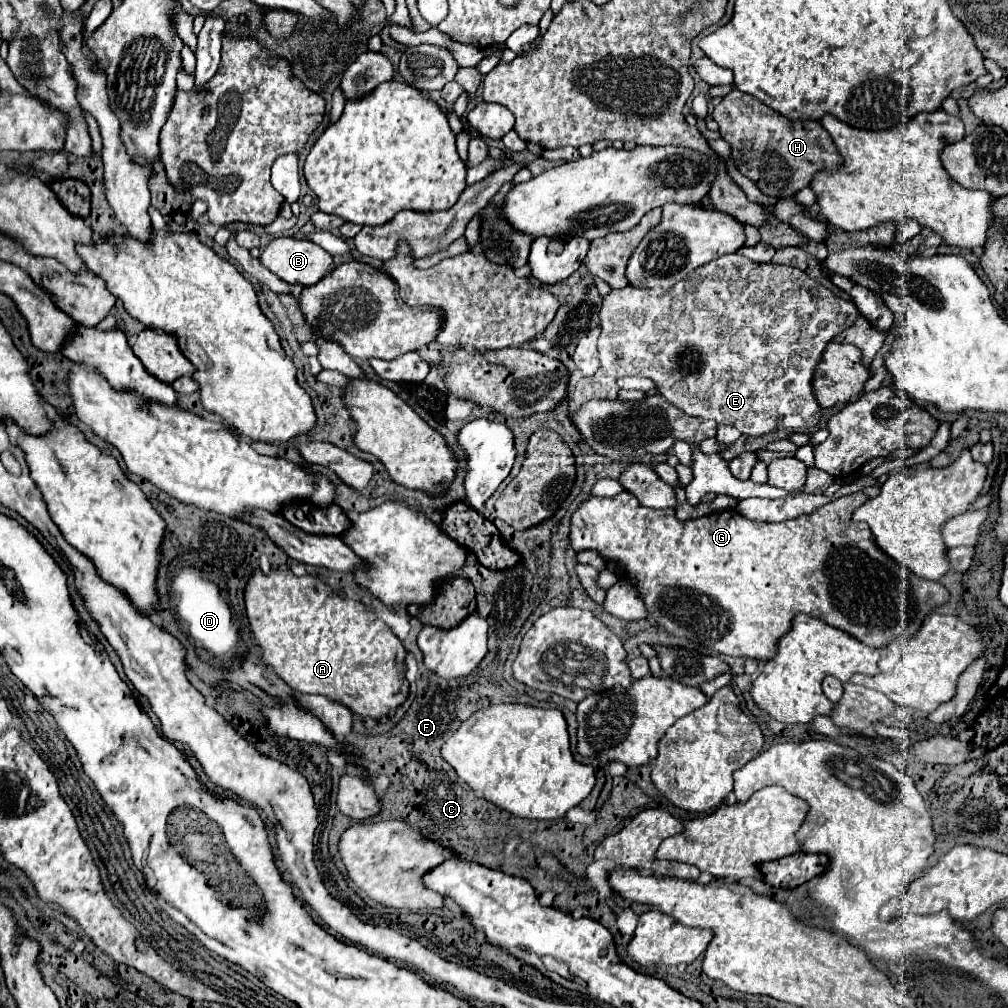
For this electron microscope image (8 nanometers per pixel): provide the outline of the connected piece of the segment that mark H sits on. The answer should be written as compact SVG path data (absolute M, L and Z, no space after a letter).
M732 88L722 102L714 108L712 118L720 126L722 138L732 146L732 160L740 174L748 176L764 194L778 196L778 198L790 198L796 190L810 184L812 176L818 170L834 170L842 162L832 138L824 130L824 126L818 120L790 120L778 112L774 112L770 106L758 102L758 98L740 92L738 88Z

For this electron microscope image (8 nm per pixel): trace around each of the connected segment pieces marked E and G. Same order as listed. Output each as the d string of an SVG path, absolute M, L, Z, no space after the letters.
M728 254L728 256L722 256L718 260L708 262L706 266L696 268L684 280L674 284L670 290L636 288L636 286L630 286L630 284L626 288L610 290L602 298L602 308L600 308L602 334L598 338L598 354L600 354L600 364L602 364L602 370L606 372L606 376L610 376L614 380L624 378L624 376L646 376L646 378L654 380L658 392L668 402L674 402L682 412L686 412L690 416L712 418L712 420L722 422L722 424L732 424L742 434L748 434L748 436L760 436L760 434L772 432L772 430L776 430L780 426L796 430L796 432L806 432L810 428L816 428L818 422L820 422L820 416L822 416L820 406L812 396L812 372L814 372L814 366L820 360L824 346L836 334L840 334L844 328L848 328L856 320L856 316L858 316L858 310L850 300L844 300L844 298L836 296L832 290L828 290L822 284L814 282L802 270L798 270L794 266L772 264L772 262L756 264L752 260L746 260L740 254Z
M622 490L614 498L592 496L582 502L571 518L569 538L576 552L594 550L606 562L622 568L622 576L632 580L638 596L644 600L650 622L672 636L688 638L714 652L768 660L774 656L776 642L790 628L796 612L820 618L868 646L882 648L896 638L910 638L922 620L936 606L944 604L950 594L940 582L916 578L908 568L886 556L874 544L872 534L856 530L852 512L866 500L864 494L854 492L834 498L812 514L776 524L754 522L736 512L718 512L700 520L678 522L674 508L642 508L634 494Z

